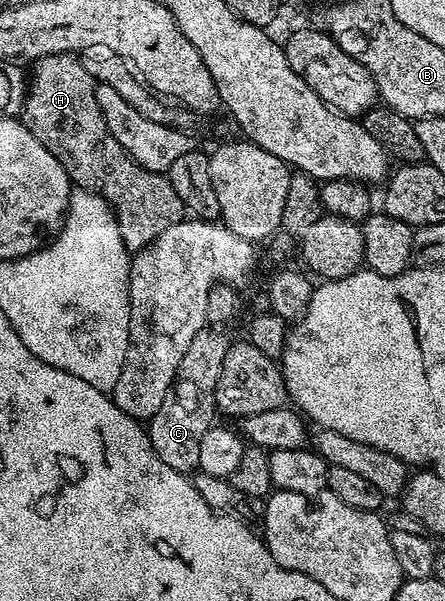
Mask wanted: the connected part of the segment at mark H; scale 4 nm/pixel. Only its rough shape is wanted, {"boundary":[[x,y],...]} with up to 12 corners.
{"boundary":[[78,56],[38,58],[21,120],[128,251],[184,220],[171,180],[109,135]]}

